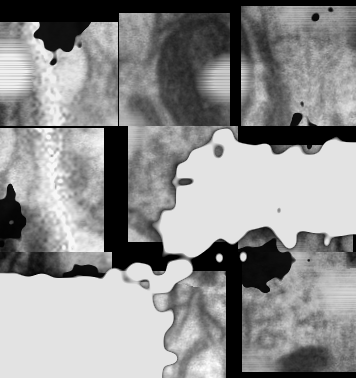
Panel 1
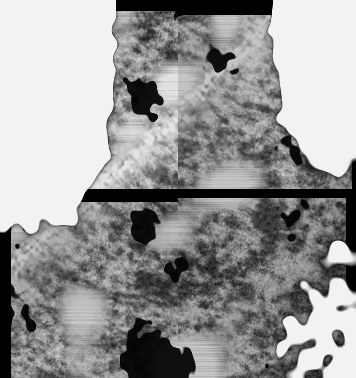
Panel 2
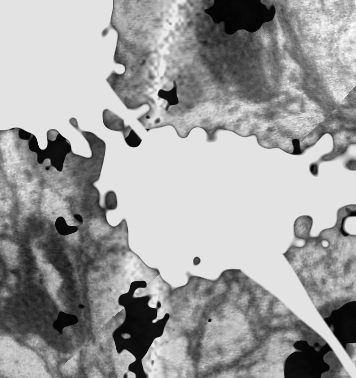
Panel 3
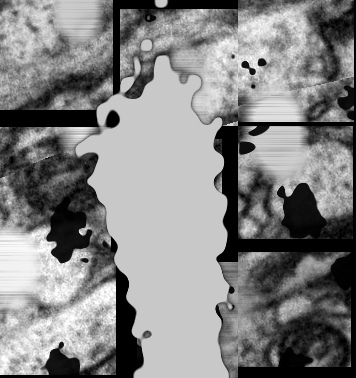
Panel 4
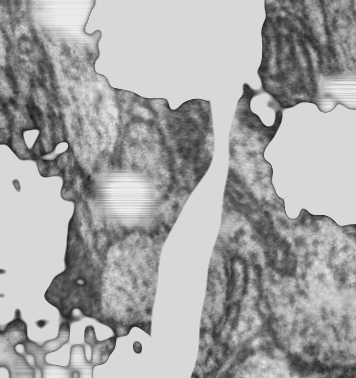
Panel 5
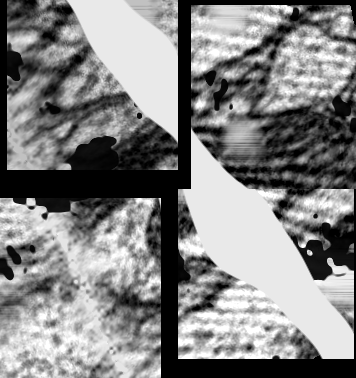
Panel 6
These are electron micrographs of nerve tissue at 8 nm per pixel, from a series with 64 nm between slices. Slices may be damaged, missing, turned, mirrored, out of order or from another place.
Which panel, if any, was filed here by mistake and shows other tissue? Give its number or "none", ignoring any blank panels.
2

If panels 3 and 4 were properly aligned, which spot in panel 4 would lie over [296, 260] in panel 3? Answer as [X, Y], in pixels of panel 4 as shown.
[289, 79]

